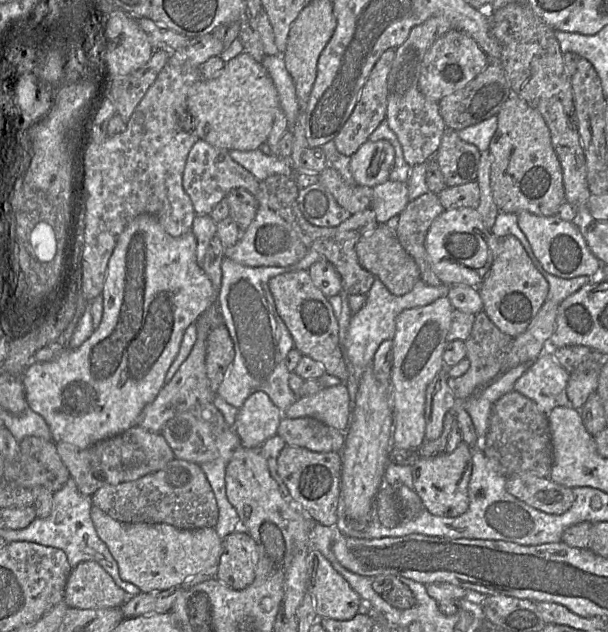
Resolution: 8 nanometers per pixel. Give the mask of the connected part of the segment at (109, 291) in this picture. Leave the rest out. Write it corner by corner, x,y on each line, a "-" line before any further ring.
147,213
139,214
127,224
118,238
108,262
106,279
101,294
103,299
103,316
99,326
78,348
68,348
51,361
33,364
22,376
28,406
45,420
51,431
53,442
64,442
80,448
86,448
96,442
123,433
137,424
138,418
144,408
154,401
159,391
166,384
166,373
179,352
184,332
216,301
216,291
209,277
197,263
196,249
197,241
191,230
180,237
172,237
164,230
153,215

